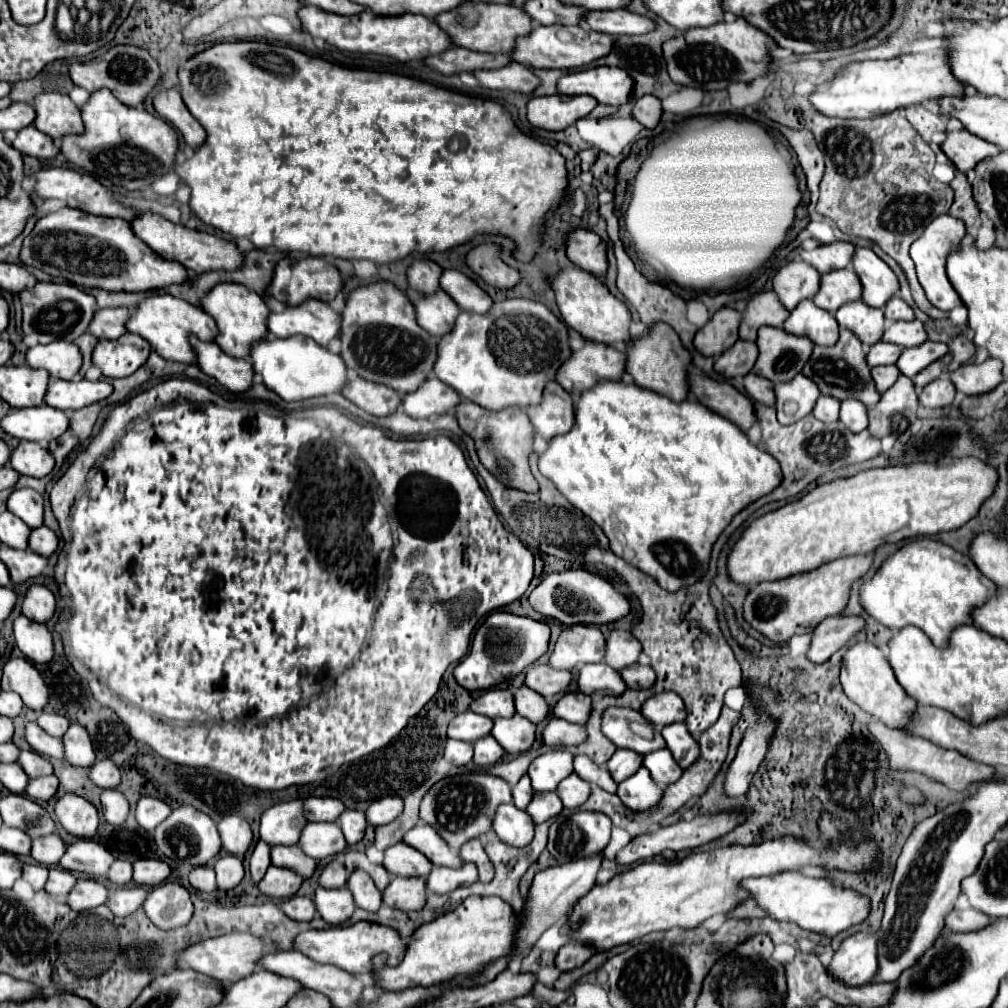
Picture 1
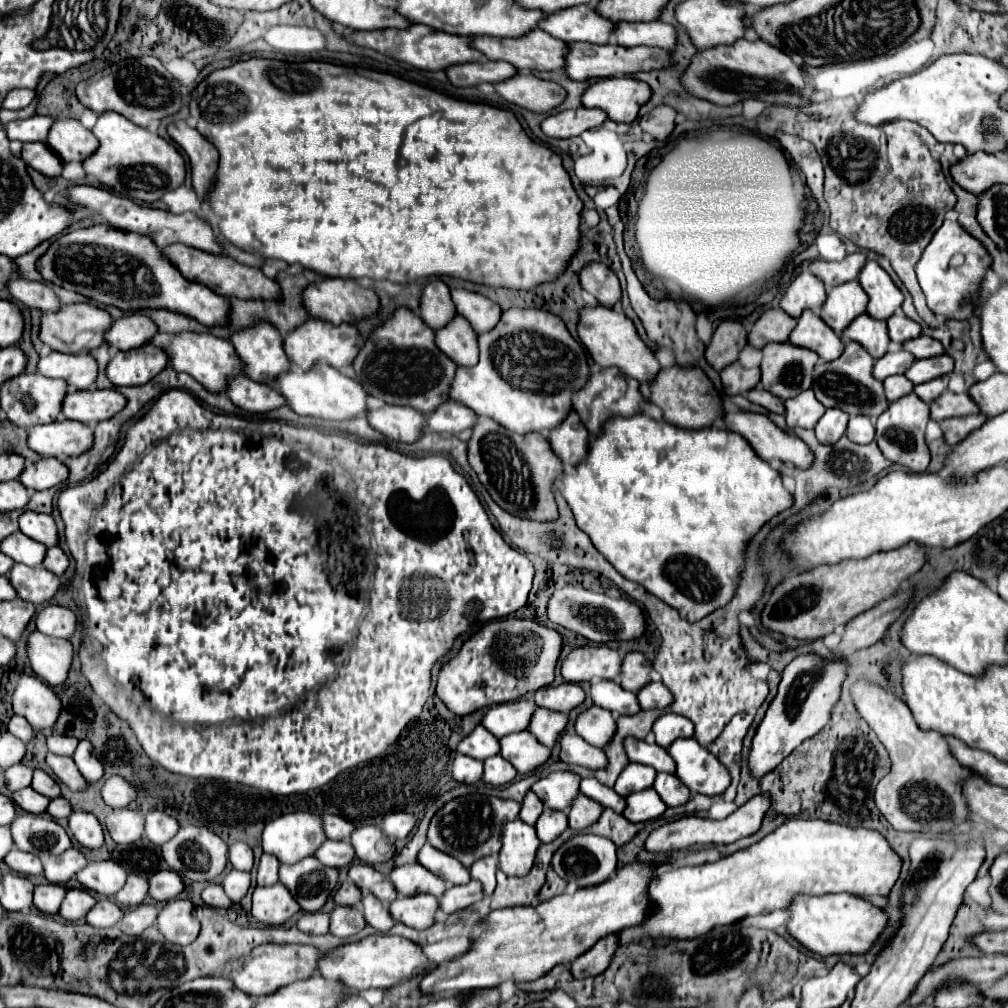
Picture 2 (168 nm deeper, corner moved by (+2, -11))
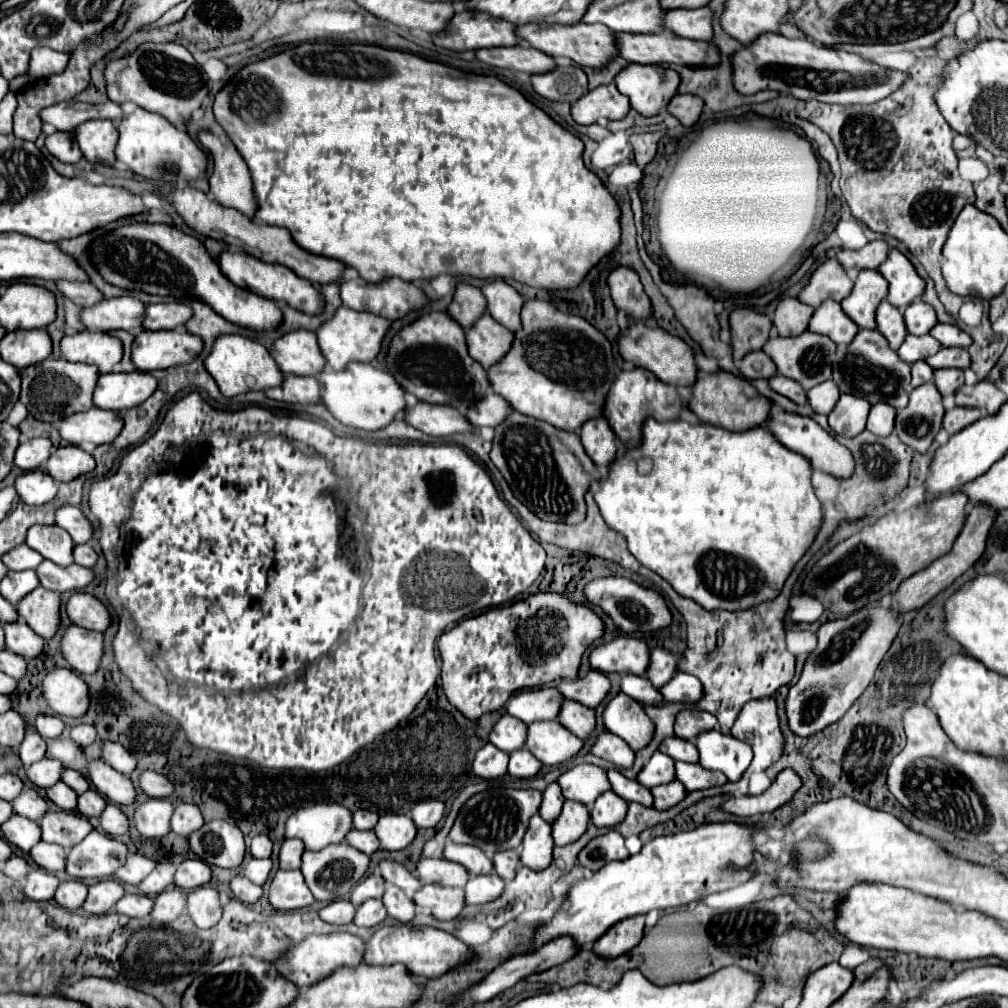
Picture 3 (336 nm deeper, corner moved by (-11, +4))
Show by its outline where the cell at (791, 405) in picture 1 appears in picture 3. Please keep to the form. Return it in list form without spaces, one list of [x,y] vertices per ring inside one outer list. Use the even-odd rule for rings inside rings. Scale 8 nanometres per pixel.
[[[833,381],[819,383],[807,391],[807,403],[811,405],[811,409],[815,413],[827,415],[835,407],[837,399],[839,399],[839,389],[837,389],[837,385],[833,385]]]

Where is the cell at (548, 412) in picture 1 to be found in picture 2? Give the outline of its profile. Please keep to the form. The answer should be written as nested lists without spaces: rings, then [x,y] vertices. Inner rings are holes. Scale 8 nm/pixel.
[[[570,412],[568,418],[554,430],[548,432],[552,450],[566,466],[576,466],[588,454],[590,432],[584,428],[576,412]]]

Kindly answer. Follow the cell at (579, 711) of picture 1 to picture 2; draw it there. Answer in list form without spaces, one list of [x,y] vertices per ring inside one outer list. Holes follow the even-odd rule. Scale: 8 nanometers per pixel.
[[[592,706],[578,716],[574,728],[576,734],[582,736],[588,744],[596,748],[606,748],[616,734],[616,720],[612,712],[600,706]]]

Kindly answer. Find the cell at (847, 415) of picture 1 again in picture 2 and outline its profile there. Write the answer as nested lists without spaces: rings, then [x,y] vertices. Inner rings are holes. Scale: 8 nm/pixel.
[[[852,416],[846,436],[856,444],[868,444],[874,440],[874,426],[866,416]]]

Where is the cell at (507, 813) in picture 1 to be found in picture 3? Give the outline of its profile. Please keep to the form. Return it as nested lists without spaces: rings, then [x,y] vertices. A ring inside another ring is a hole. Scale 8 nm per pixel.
[[[535,813],[529,821],[529,829],[523,837],[521,863],[533,871],[541,871],[541,869],[545,869],[545,865],[549,865],[551,851],[553,851],[551,825],[547,821],[543,821],[543,817],[539,813]]]

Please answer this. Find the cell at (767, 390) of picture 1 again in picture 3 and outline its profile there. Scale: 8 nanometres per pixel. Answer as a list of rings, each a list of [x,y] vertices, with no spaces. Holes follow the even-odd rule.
[[[775,375],[775,377],[769,379],[769,387],[771,387],[775,393],[785,395],[787,399],[795,401],[797,405],[805,405],[805,403],[807,403],[807,395],[805,395],[805,391],[803,391],[801,385],[797,385],[797,381],[793,381],[793,379]]]

